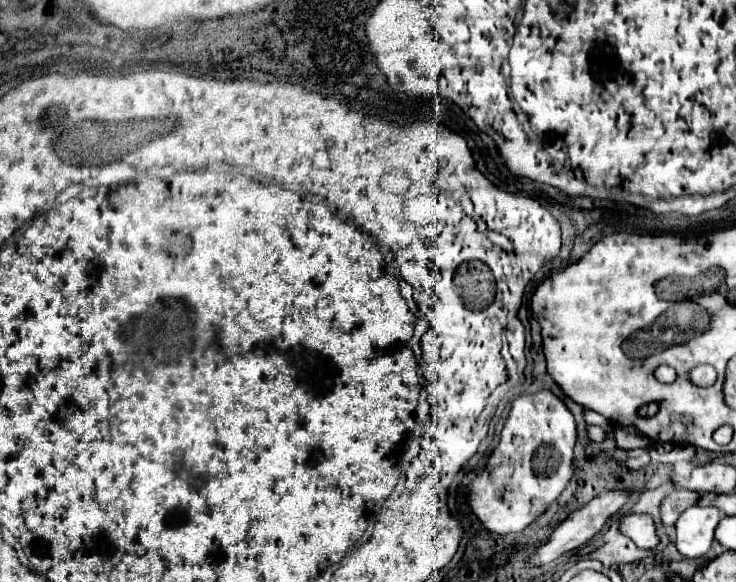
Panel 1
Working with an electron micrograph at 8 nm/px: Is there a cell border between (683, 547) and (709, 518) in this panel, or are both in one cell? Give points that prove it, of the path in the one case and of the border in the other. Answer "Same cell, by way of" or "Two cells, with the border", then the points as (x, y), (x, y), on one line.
Same cell, by way of (704, 539)

